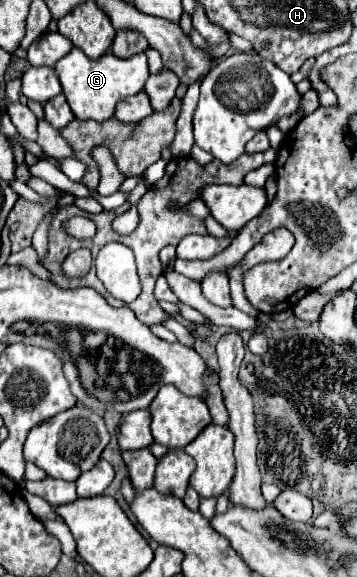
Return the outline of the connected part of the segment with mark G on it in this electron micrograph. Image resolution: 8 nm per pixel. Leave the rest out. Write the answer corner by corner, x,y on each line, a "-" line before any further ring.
73,48
61,62
55,64
55,72
61,80
65,98
79,120
97,120
105,122
115,114
115,106
119,100
133,96
143,90
145,80
149,76
145,54
135,54
131,58
117,58
111,52
103,54
97,60
87,58
79,48

